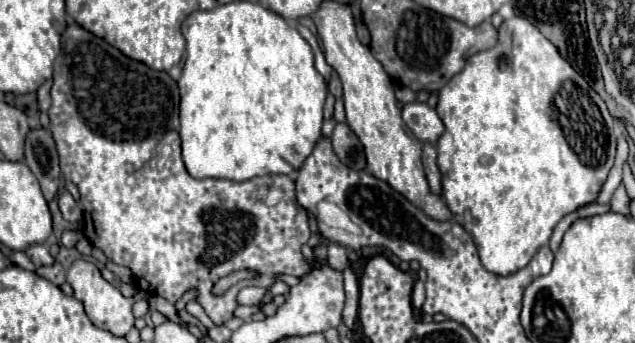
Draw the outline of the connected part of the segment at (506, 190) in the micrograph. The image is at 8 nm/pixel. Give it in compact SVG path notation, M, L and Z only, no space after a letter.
M512 17L506 19L500 27L498 27L498 41L494 47L480 51L472 57L466 59L466 65L460 73L456 73L456 77L452 77L446 87L440 91L438 97L438 105L436 105L436 113L444 123L444 133L438 139L438 169L442 173L442 193L444 199L448 203L448 209L454 215L454 221L460 223L474 239L476 247L478 247L478 255L482 265L496 275L512 275L516 271L520 271L522 267L526 267L530 263L530 259L534 257L534 253L542 247L548 245L550 235L554 225L568 213L576 211L578 207L592 203L600 191L600 187L604 185L608 171L614 165L614 157L616 157L616 135L614 135L614 117L608 113L606 103L602 101L602 97L586 83L586 79L576 73L572 69L572 65L568 65L566 59L562 59L562 55L558 53L556 45L552 45L526 17Z

